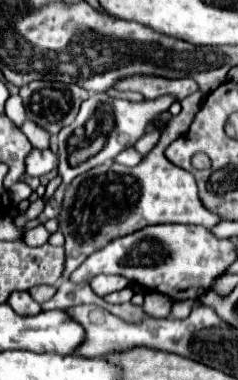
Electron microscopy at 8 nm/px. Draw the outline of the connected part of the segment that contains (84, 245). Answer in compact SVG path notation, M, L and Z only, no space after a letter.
M160 139L160 143L148 155L144 155L136 167L124 167L120 163L100 165L82 173L66 187L62 211L58 215L58 231L66 237L64 279L68 279L70 273L80 267L82 261L94 251L148 225L186 223L214 227L222 221L198 201L194 177L164 157L166 147L168 141Z

